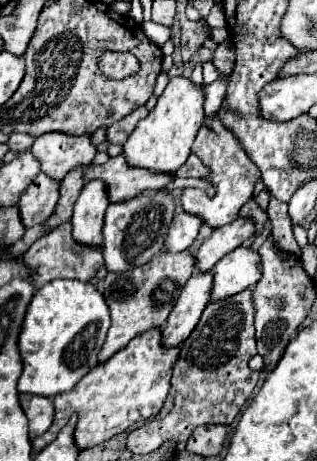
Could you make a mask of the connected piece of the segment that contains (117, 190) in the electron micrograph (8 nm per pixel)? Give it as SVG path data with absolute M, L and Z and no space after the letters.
M120 154L110 158L102 166L86 166L84 168L84 182L102 180L108 192L108 200L112 204L130 200L144 190L162 190L174 176L172 174L152 174L142 168L126 168L126 158Z

